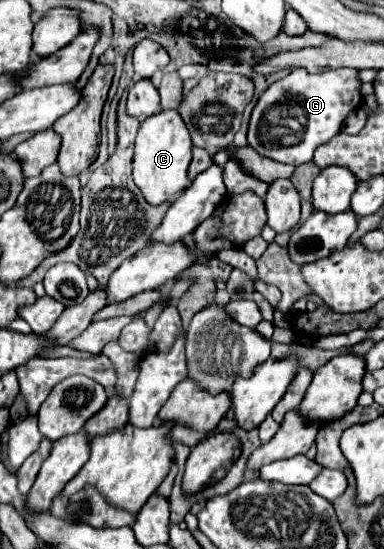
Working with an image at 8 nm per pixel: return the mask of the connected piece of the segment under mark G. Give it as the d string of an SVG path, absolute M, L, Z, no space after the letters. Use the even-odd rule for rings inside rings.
M294 68L288 76L276 80L256 102L250 118L248 144L276 162L304 164L310 162L320 144L330 142L340 130L350 112L362 106L358 78L360 70L336 68L322 74L310 74L304 68Z

